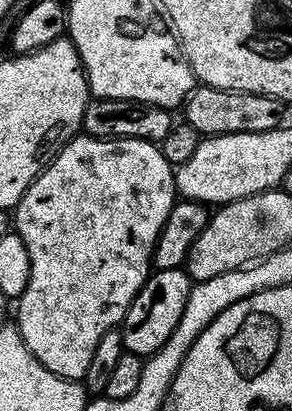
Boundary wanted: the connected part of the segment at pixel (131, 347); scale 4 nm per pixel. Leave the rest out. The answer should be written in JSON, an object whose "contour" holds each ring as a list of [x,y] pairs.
{"contour":[[[183,266],[153,270],[142,285],[142,289],[138,289],[124,318],[120,336],[124,342],[125,352],[147,357],[162,348],[163,343],[170,340],[174,329],[178,329],[178,321],[182,319],[182,309],[186,309],[186,301],[193,286],[194,281]]]}

